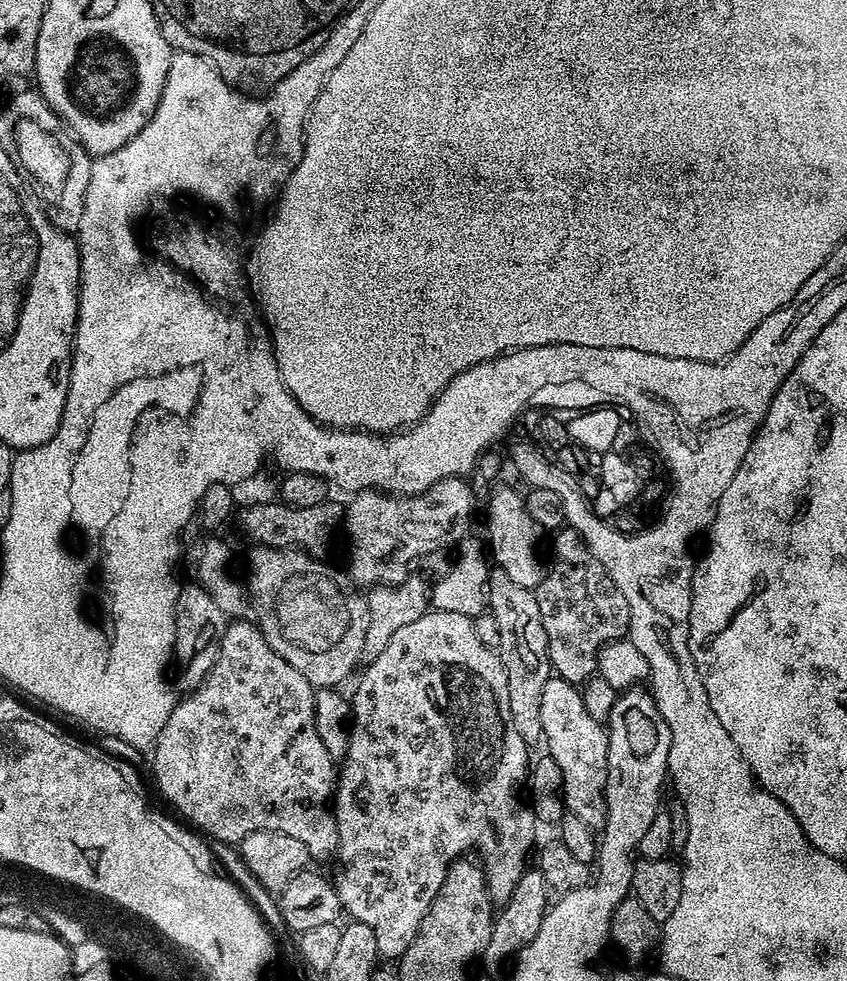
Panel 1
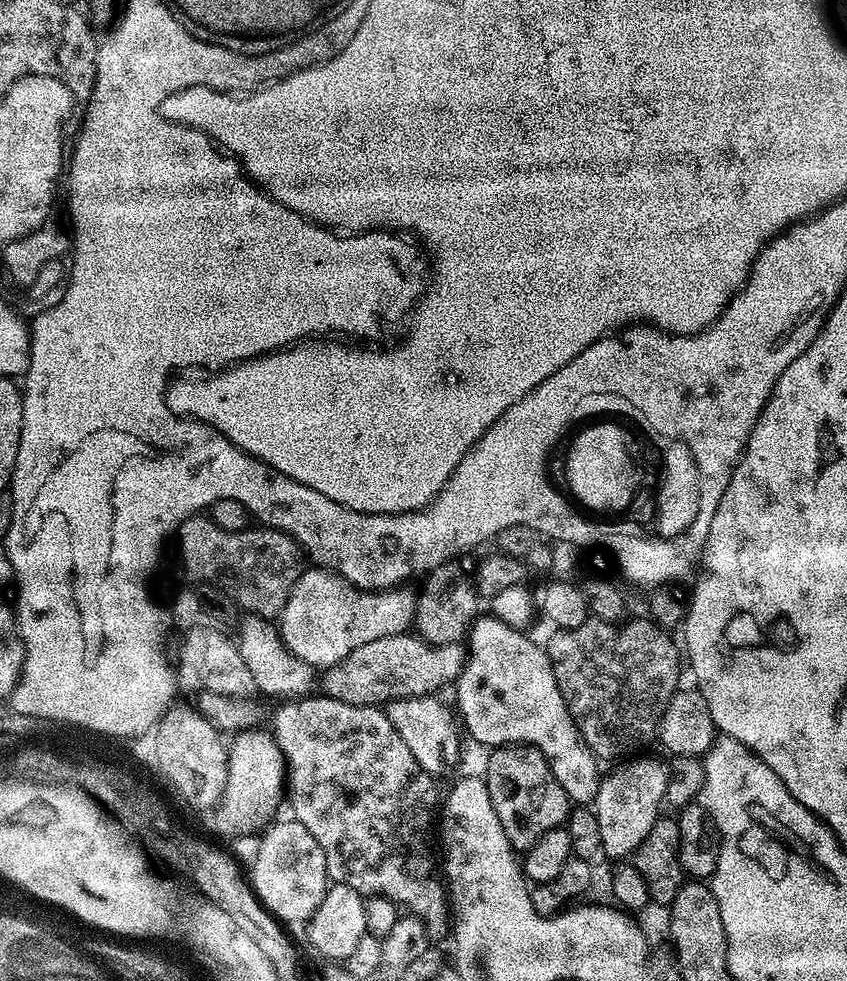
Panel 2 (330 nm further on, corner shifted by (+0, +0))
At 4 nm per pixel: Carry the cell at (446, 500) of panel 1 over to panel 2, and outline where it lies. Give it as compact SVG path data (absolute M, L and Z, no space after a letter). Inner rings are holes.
M319 566L305 567L297 576L286 598L286 606L278 617L280 640L286 646L286 650L290 650L290 654L294 654L311 668L332 668L358 646L366 646L366 642L374 642L390 634L407 632L413 627L418 596L410 589L411 587L401 586L390 588L386 592L368 592L364 588L355 588L345 576L339 576L337 572L329 572L328 569Z

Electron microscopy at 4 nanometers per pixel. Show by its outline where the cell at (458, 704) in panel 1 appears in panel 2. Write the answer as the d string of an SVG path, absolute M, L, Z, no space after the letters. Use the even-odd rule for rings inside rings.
M468 558L455 559L438 566L423 581L424 589L419 589L414 628L421 637L424 635L429 640L427 642L429 645L454 644L463 641L467 637L468 629L477 619L478 593L473 577L470 575L474 568L474 564L470 561L471 559Z

